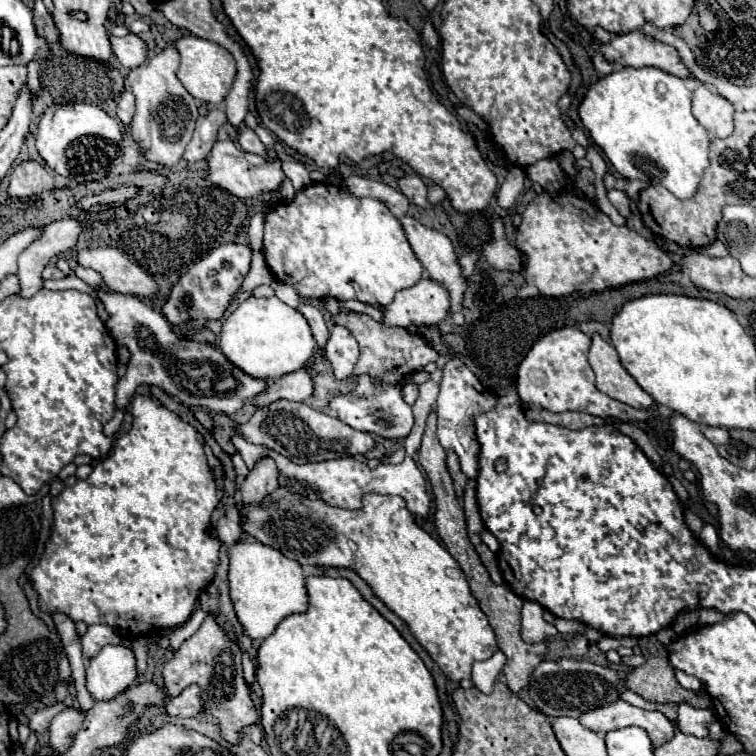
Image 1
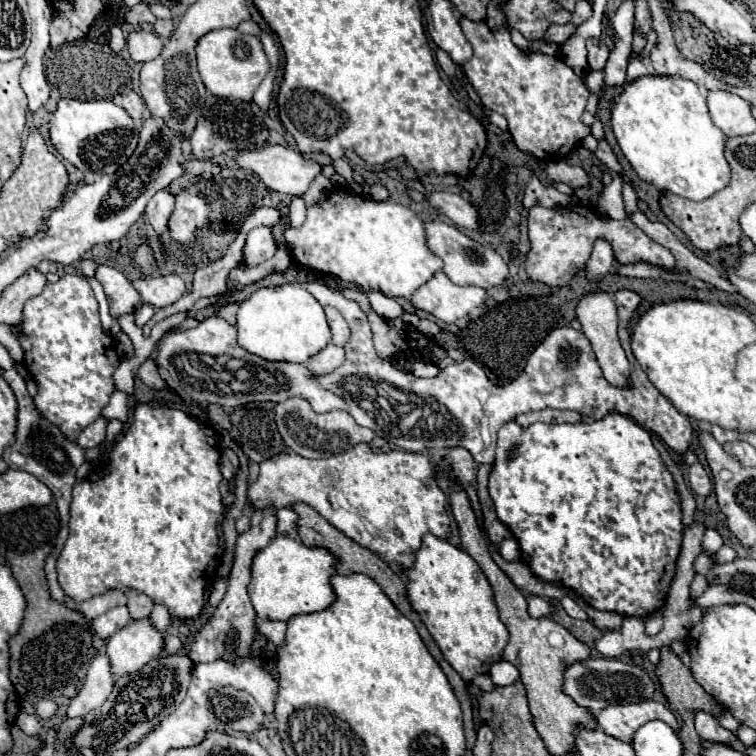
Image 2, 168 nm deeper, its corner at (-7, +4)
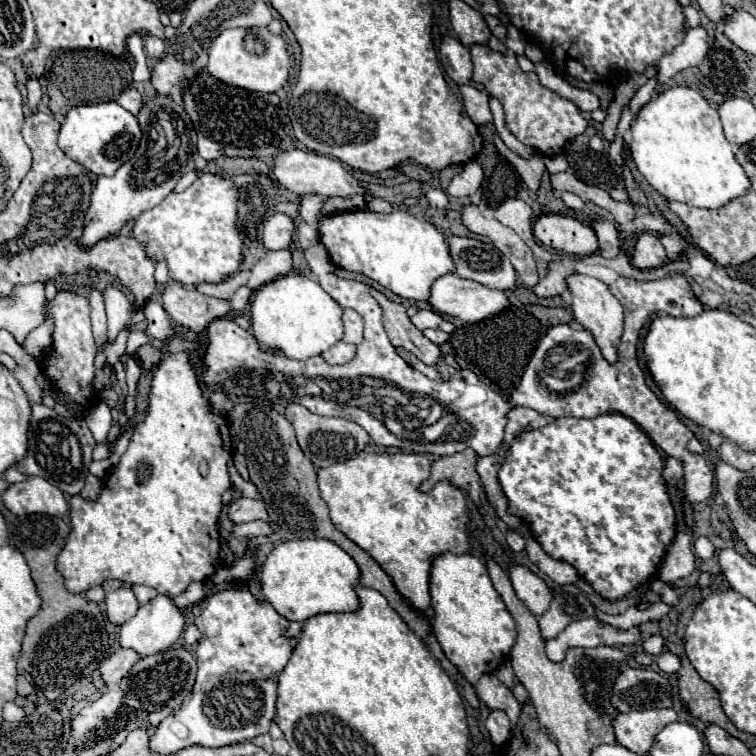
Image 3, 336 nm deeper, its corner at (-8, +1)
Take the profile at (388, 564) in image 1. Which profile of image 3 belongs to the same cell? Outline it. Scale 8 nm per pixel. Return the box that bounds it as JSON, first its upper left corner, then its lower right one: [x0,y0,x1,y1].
[430,553,516,685]

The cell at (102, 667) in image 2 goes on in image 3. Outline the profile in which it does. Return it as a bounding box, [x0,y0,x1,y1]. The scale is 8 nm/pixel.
[100,649,138,687]

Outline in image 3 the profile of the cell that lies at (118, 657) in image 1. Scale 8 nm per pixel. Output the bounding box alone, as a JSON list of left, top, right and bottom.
[120,595,184,659]

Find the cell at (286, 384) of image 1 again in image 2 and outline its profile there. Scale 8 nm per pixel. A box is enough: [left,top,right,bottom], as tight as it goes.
[307,344,345,376]

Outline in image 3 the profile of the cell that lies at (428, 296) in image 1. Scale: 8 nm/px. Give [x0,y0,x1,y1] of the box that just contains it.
[428,273,510,323]

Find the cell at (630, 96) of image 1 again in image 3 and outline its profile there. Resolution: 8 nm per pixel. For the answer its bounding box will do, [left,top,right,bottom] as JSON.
[630,87,750,209]

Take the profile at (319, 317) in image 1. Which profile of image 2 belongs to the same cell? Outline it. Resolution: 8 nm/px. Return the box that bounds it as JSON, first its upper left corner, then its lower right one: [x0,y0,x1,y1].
[325,306,351,346]

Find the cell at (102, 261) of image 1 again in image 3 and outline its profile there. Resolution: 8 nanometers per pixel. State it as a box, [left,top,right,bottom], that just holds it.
[160,281,230,333]

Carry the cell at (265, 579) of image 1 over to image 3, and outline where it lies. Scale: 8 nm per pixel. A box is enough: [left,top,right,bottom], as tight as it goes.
[260,539,360,621]

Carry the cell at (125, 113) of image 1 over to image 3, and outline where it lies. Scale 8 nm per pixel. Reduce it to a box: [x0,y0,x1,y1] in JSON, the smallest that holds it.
[118,87,142,115]

